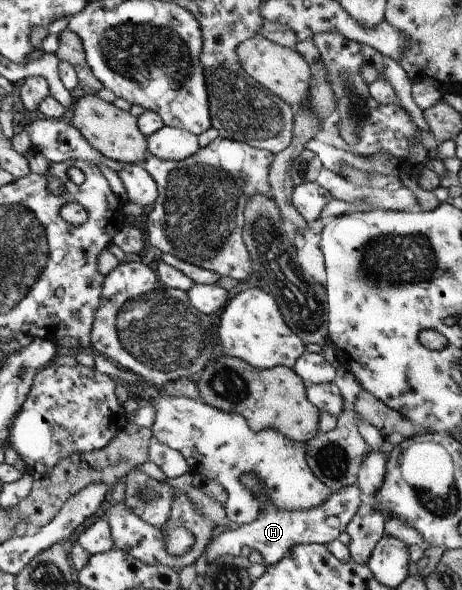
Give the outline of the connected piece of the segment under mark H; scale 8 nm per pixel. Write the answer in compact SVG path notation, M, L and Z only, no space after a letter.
M248 472L240 475L239 481L251 491L252 495L260 501L260 514L255 521L241 524L234 531L221 532L206 549L207 562L213 558L230 555L239 555L242 545L249 549L259 551L265 566L274 566L293 546L299 544L321 544L326 546L329 542L337 540L339 533L355 515L355 510L361 503L361 493L357 484L342 487L339 491L331 492L329 496L317 507L301 511L276 510L267 500L262 487L256 477Z

